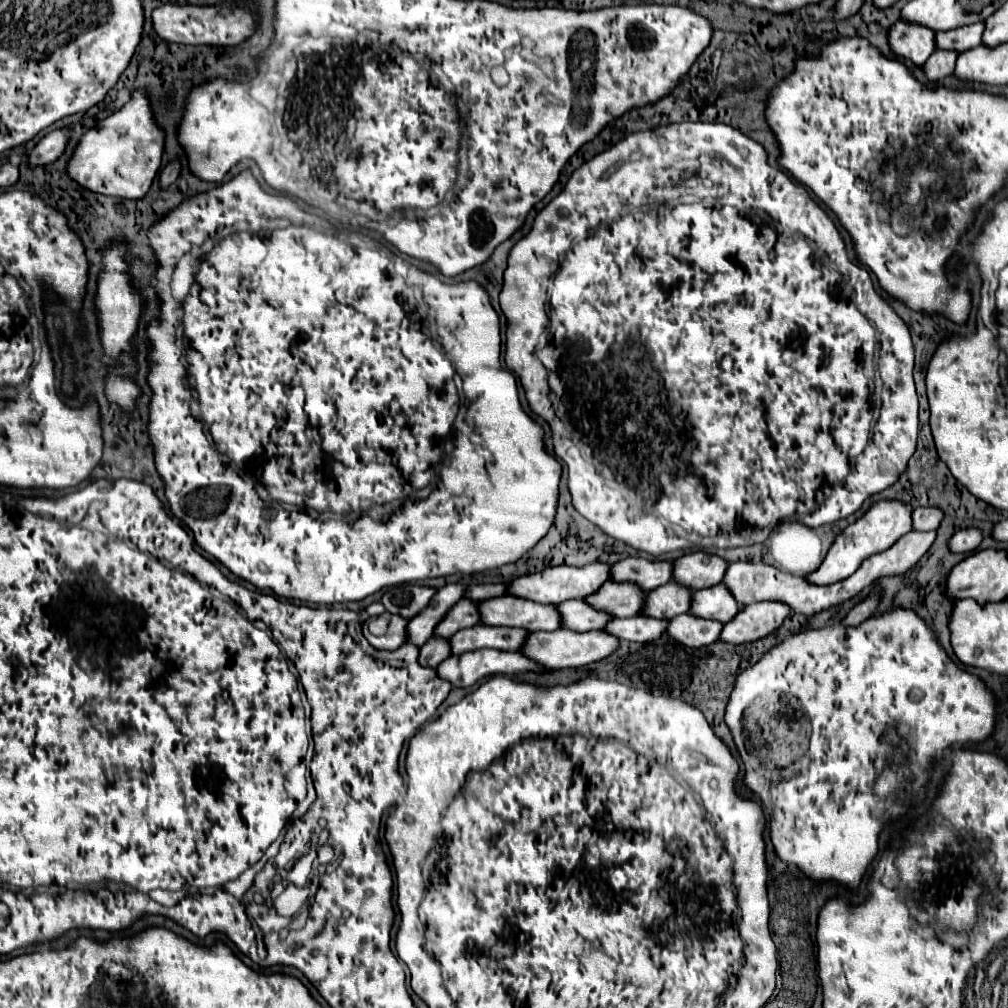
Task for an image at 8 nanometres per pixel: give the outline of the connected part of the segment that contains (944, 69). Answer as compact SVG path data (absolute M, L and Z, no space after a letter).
M933 52L923 66L923 72L929 82L939 82L949 76L955 68L957 52Z

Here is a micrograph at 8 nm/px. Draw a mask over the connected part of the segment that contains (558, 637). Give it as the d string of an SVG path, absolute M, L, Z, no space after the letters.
M559 628L553 632L529 632L519 652L545 668L577 668L577 666L585 666L589 662L603 660L605 656L609 656L611 652L617 650L617 644L619 644L619 640L615 636L609 636L603 630L569 632L565 628Z

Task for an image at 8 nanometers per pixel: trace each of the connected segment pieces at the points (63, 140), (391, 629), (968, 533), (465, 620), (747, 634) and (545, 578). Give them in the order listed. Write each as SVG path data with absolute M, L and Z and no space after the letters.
M55 130L55 132L47 134L31 150L31 154L27 158L29 166L47 166L47 164L55 162L63 154L65 144L67 144L67 130Z
M391 616L387 632L383 636L373 636L367 630L367 624L363 624L363 634L377 650L397 650L405 642L405 624L407 620L401 616Z
M967 528L955 532L955 538L949 540L949 550L951 552L971 552L975 550L983 540L983 534L977 528Z
M459 600L459 602L443 616L441 624L435 626L433 636L449 640L457 630L471 628L471 626L475 626L477 622L479 622L479 616L477 616L477 602Z
M777 602L751 604L749 608L739 610L735 618L723 626L719 634L719 642L735 644L735 646L755 642L767 636L769 632L775 632L783 624L787 614L789 610Z
M593 562L593 564L587 564L585 568L553 566L553 568L545 568L541 572L535 572L535 574L525 574L525 576L513 578L507 584L507 594L517 596L517 598L525 598L525 600L533 600L539 604L559 604L559 602L571 600L571 598L583 600L585 596L593 594L607 580L609 580L609 564Z

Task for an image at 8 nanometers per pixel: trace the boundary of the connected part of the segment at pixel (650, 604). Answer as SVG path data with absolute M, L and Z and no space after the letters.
M667 582L661 588L645 594L639 614L659 620L671 620L673 616L689 612L689 596L691 592L687 588L679 588L679 584Z

